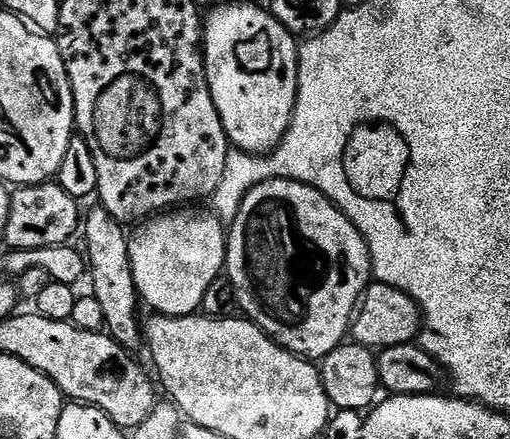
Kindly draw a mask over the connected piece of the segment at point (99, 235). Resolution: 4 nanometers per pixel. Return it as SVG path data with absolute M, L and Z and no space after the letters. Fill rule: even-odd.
M101 206L86 209L81 220L81 237L87 243L85 247L85 260L89 265L89 280L91 276L92 284L90 291L101 302L101 310L105 313L105 329L107 335L114 338L119 345L128 350L135 350L135 347L145 340L145 328L139 325L139 308L141 301L139 291L133 282L133 270L131 269L131 259L129 258L129 239L124 225L120 224L109 210Z

